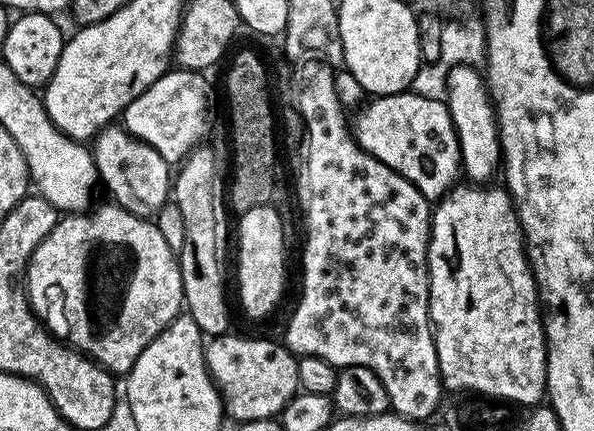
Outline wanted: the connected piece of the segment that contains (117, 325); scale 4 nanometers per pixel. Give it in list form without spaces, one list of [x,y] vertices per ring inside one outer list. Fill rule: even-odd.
[[[108,205],[92,212],[66,213],[29,258],[23,285],[29,295],[29,307],[53,337],[86,354],[110,374],[125,376],[135,360],[139,360],[139,352],[143,352],[143,348],[147,348],[147,344],[151,344],[151,340],[155,340],[155,336],[159,336],[159,332],[166,330],[182,313],[185,293],[178,255],[167,248],[167,240],[163,240],[156,221],[135,216],[119,205]],[[121,262],[129,262],[129,279],[117,302],[115,295],[105,294],[105,286],[112,284],[113,278],[109,274],[119,273]],[[105,310],[114,313],[106,322]]]

